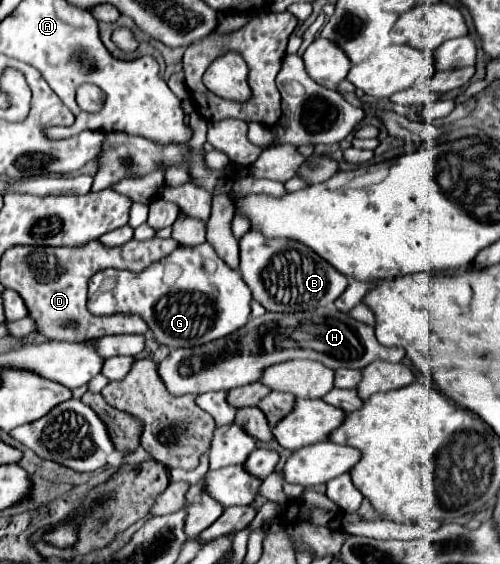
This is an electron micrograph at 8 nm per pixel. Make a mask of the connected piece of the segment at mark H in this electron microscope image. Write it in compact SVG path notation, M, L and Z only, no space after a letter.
M333 304L319 310L307 310L307 312L293 312L293 314L275 314L265 312L259 318L249 318L245 326L235 330L235 334L229 334L227 338L217 338L215 342L207 342L201 346L191 348L175 348L171 354L159 364L159 374L171 394L203 394L211 390L231 390L239 388L251 382L259 382L261 374L267 366L281 364L295 358L309 358L325 364L331 370L337 368L365 368L373 360L387 360L387 362L401 362L405 356L403 348L387 348L381 346L375 338L373 326L367 326L359 320L355 320L351 314L339 312Z

